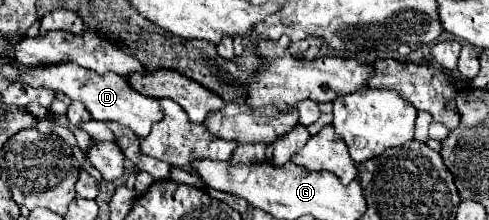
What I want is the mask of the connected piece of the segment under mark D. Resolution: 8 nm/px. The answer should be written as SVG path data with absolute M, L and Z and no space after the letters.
M61 63L51 67L35 67L21 75L21 83L31 87L49 87L53 91L65 93L69 99L77 99L85 103L91 117L95 121L117 121L121 125L127 125L133 129L137 137L145 137L151 131L151 125L163 119L163 107L157 99L149 99L129 85L129 81L115 73L99 75L95 71L87 71L83 67L77 67L75 63Z

